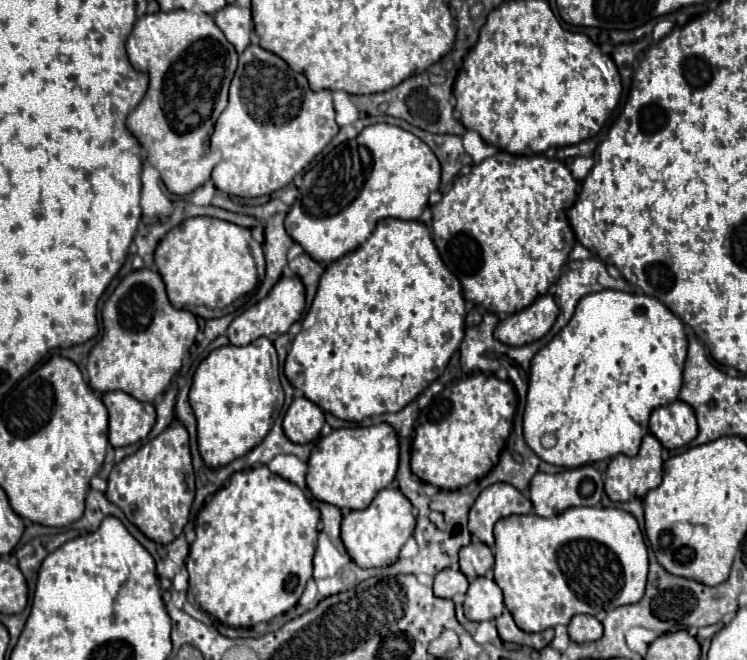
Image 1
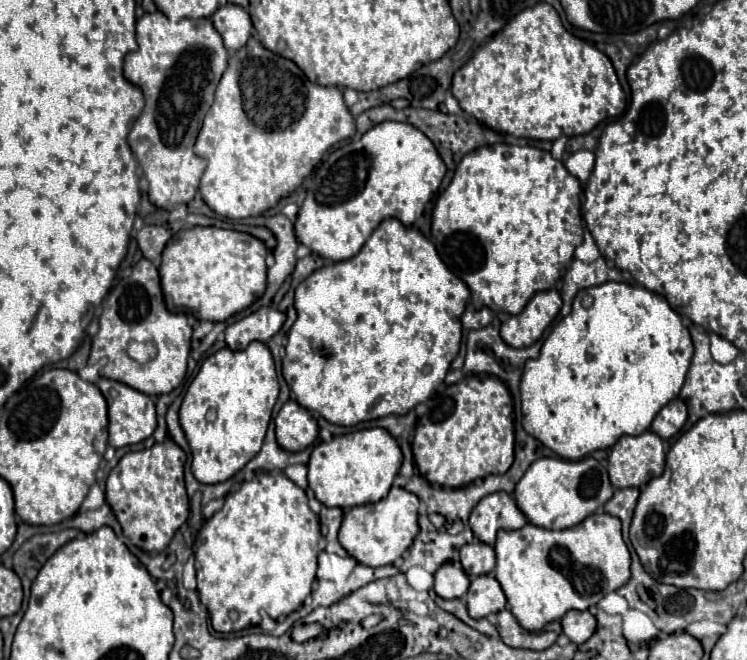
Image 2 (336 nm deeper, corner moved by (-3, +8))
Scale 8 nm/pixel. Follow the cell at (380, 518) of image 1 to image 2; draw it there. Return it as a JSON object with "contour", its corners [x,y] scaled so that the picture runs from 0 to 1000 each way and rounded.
{"contour":[[[523,738],[521,750],[505,762],[491,762],[473,768],[462,777],[459,795],[454,802],[454,823],[465,832],[470,844],[491,859],[521,856],[539,841],[539,835],[553,823],[561,808],[558,777],[561,756],[539,738]]]}

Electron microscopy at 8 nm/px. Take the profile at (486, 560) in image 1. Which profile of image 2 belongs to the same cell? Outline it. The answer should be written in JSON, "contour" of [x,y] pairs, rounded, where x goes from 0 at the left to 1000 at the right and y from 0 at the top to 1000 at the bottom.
{"contour":[[[636,820],[617,829],[617,856],[628,874],[649,871],[663,859],[663,835],[657,826]]]}

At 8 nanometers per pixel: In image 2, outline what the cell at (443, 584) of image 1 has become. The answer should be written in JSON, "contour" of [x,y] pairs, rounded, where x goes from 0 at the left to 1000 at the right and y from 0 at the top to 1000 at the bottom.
{"contour":[[[596,853],[582,868],[582,898],[593,908],[620,905],[628,892],[628,874],[612,853]]]}

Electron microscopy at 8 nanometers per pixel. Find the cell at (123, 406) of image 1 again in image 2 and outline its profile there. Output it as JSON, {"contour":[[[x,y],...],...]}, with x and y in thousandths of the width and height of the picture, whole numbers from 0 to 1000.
{"contour":[[[133,574],[130,586],[135,589],[138,602],[146,611],[146,674],[149,677],[167,677],[186,671],[197,662],[205,659],[210,647],[210,632],[207,632],[207,611],[189,592],[181,592],[173,583],[165,583],[159,577],[149,574]]]}

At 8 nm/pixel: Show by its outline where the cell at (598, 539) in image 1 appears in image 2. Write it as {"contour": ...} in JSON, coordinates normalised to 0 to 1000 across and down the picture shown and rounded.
{"contour":[[[794,777],[775,795],[740,805],[705,792],[689,805],[668,805],[663,823],[663,877],[671,883],[681,926],[705,950],[722,956],[759,926],[783,926],[845,877],[845,841],[834,820],[831,786]]]}

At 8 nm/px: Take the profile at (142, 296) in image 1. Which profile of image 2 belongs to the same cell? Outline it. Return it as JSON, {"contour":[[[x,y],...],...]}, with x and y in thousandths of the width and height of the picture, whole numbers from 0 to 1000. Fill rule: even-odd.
{"contour":[[[189,392],[178,405],[173,423],[165,426],[165,435],[151,435],[138,456],[138,474],[133,480],[133,502],[124,511],[119,553],[130,553],[135,571],[167,580],[183,592],[191,592],[194,598],[218,598],[232,592],[248,571],[256,505],[258,498],[250,486],[250,477],[229,474],[221,465],[216,423],[207,402],[197,392]],[[175,517],[207,520],[210,538],[197,550],[175,544],[170,535]]]}

